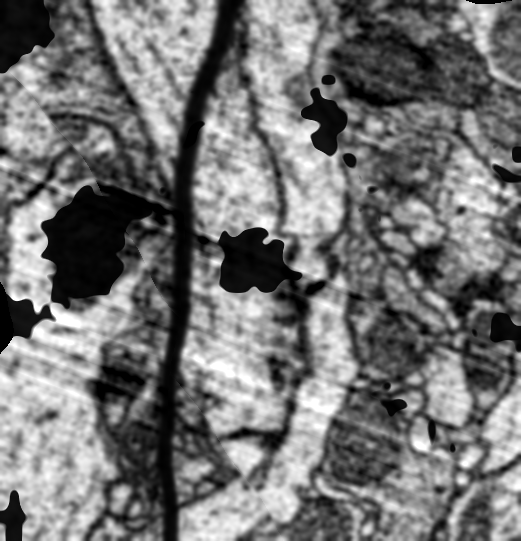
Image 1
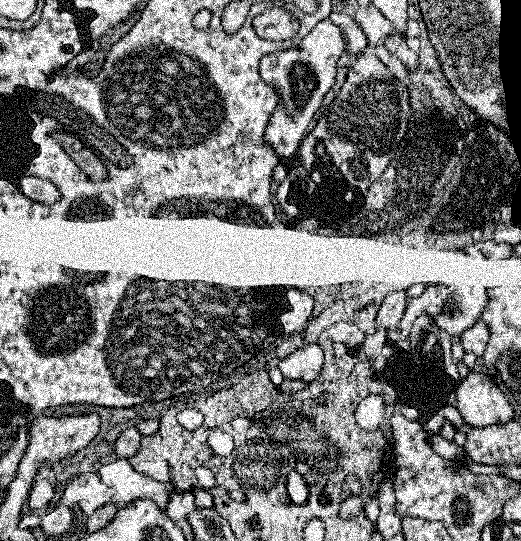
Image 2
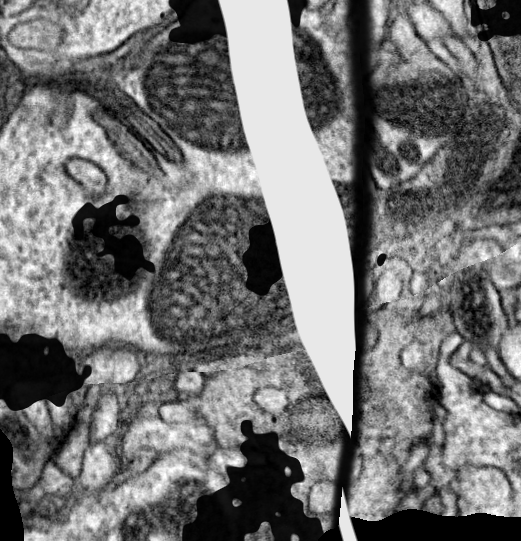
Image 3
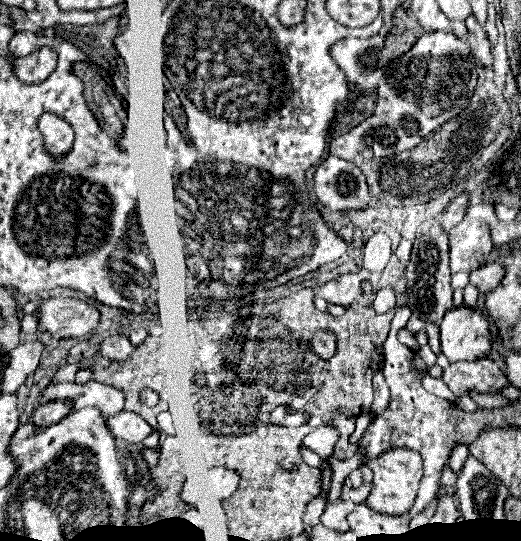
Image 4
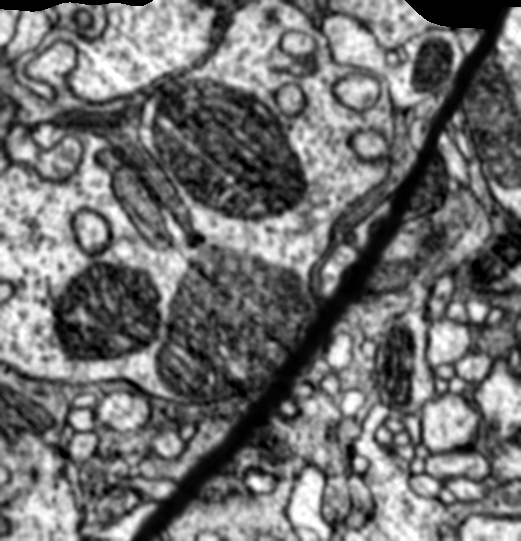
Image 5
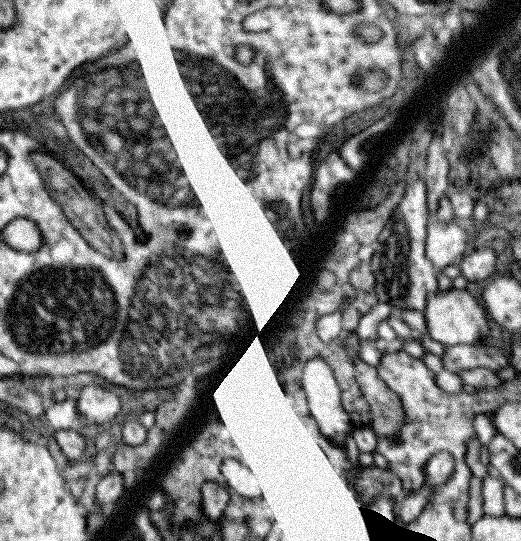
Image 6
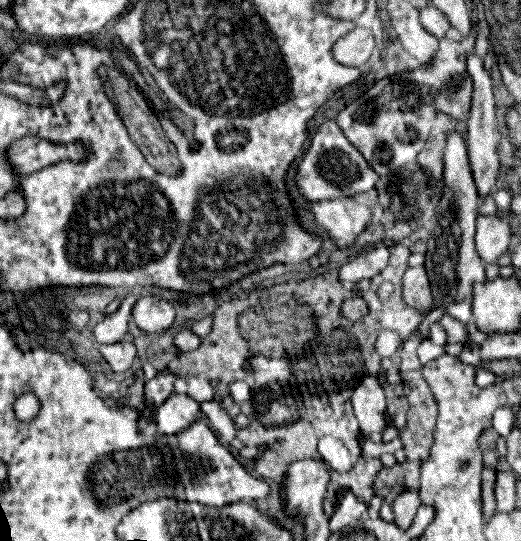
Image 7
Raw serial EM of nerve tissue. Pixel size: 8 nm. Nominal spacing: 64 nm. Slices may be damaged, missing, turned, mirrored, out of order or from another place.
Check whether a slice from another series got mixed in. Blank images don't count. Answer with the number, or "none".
1

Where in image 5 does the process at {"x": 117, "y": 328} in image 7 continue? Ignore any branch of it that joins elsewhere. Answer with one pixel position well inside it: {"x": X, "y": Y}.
{"x": 82, "y": 420}

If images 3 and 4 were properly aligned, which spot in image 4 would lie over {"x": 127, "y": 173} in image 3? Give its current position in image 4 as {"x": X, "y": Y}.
{"x": 96, "y": 132}

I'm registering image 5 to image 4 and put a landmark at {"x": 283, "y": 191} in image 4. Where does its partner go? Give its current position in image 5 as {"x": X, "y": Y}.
{"x": 297, "y": 286}

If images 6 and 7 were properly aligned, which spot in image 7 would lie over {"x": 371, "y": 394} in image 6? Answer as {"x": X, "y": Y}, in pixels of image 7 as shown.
{"x": 415, "y": 400}

